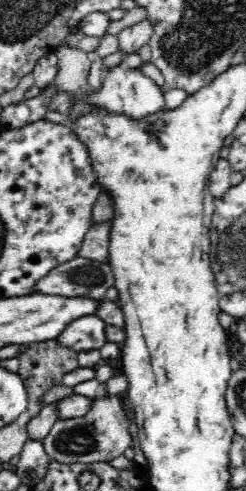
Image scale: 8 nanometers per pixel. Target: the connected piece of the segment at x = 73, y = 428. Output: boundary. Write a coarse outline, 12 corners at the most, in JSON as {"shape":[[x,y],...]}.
{"shape":[[118,395],[56,420],[42,439],[52,461],[111,462],[132,446]]}

